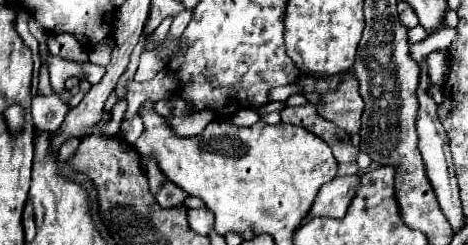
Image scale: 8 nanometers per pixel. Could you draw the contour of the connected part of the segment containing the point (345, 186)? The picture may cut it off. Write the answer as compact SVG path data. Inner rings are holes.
M345 176L345 178L335 178L333 182L325 184L317 198L315 204L311 206L307 218L301 224L307 224L309 220L313 220L315 216L325 216L325 218L341 218L345 216L349 202L355 194L359 176Z

